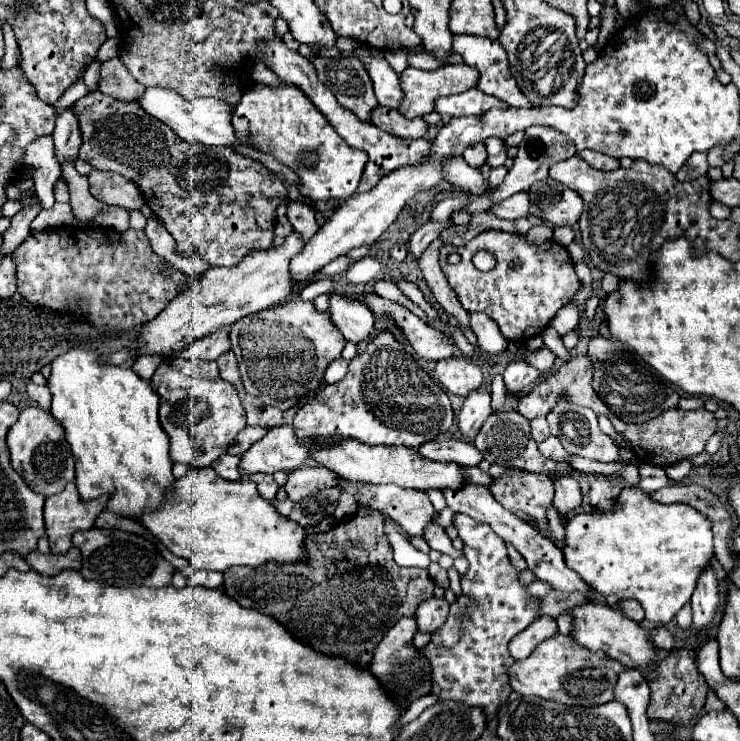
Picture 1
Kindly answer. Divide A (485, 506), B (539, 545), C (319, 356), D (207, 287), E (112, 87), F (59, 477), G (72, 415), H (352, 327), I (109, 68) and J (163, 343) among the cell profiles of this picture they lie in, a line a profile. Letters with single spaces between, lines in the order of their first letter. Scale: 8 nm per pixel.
A B
C
D J
E I
F
G
H

